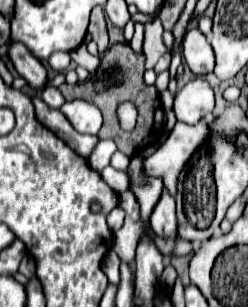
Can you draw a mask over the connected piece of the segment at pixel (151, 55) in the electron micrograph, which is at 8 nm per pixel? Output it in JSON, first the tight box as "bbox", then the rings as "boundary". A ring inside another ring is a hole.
{"bbox":[143,19,171,69],"boundary":[[[153,19],[144,25],[143,55],[145,55],[145,69],[154,69],[158,60],[171,53],[169,47],[163,45],[163,25],[160,19]]]}

